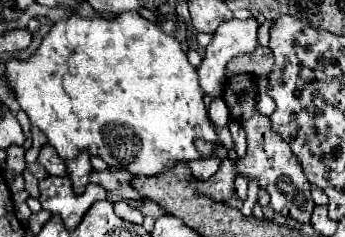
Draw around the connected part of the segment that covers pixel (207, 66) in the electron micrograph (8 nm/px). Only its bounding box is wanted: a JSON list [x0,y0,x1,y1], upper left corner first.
[198,18,258,98]

